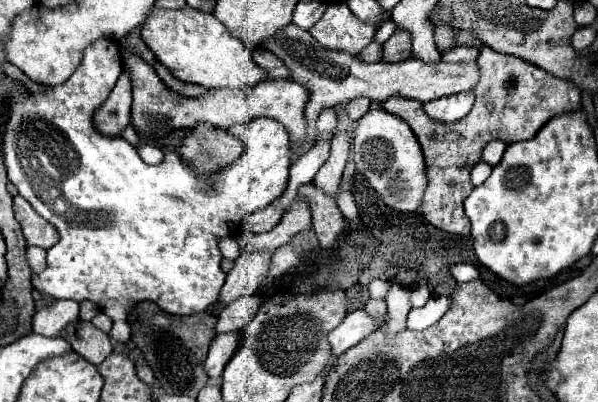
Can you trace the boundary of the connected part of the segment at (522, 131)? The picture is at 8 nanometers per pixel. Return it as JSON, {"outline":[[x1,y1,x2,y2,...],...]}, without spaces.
{"outline":[[483,46,481,56,477,58,477,66,480,79,473,90,475,103,461,122,439,124,431,120,419,100,393,96,381,104,381,108,385,108,387,112,409,122,423,148,427,166,427,188,419,212,435,228,459,236,469,236,471,230,471,222,463,212,463,202,473,190,473,184,469,182,469,172,481,160,485,144,491,140,502,140,505,144,511,144,533,138,539,128,551,118,565,112,581,110,581,90,575,84,555,78,543,68,535,68,533,64,517,56,501,54,489,46]]}

